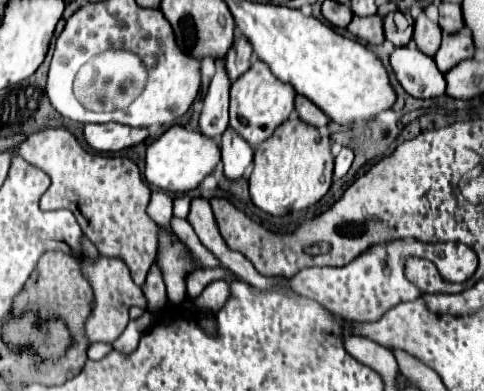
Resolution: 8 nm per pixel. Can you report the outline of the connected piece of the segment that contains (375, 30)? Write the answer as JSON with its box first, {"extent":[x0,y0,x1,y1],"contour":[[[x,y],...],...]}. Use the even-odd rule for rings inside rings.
{"extent":[347,16,385,44],"contour":[[[353,16],[351,24],[347,26],[347,30],[357,36],[359,40],[367,42],[367,44],[381,44],[385,40],[383,36],[383,20],[381,16],[367,16],[367,18],[359,18]]]}

